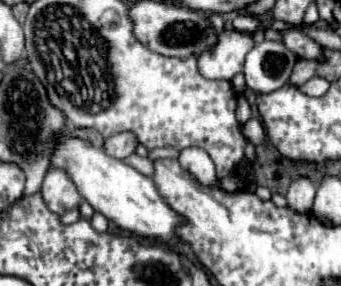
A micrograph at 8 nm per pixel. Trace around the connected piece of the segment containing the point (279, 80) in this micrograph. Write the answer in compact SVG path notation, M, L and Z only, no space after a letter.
M261 42L245 58L245 80L253 92L279 90L293 70L297 56L281 42Z

